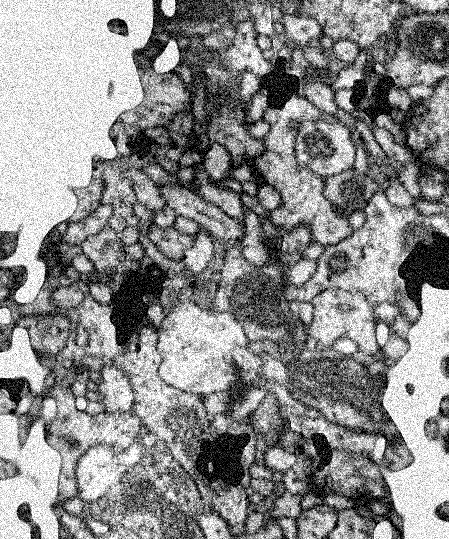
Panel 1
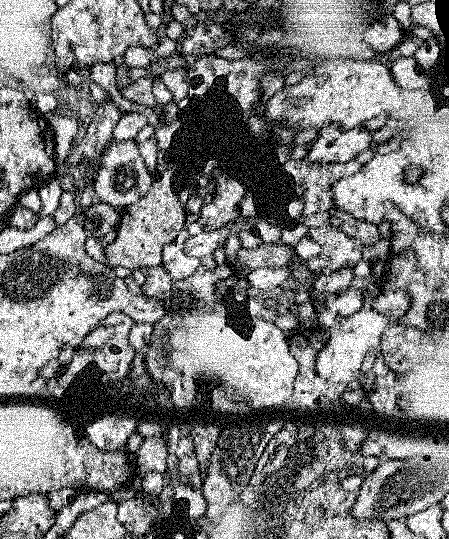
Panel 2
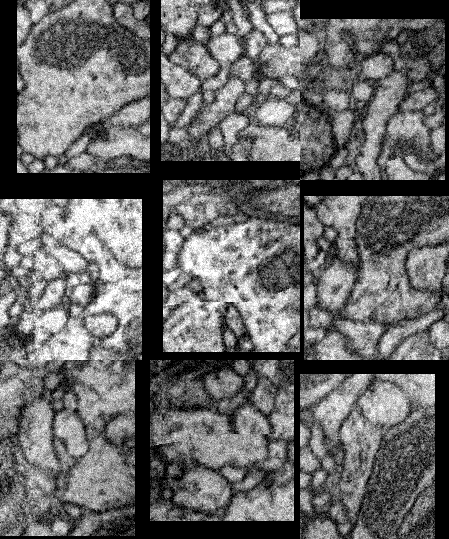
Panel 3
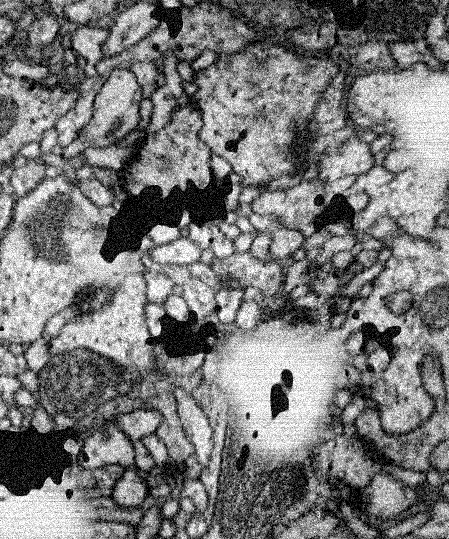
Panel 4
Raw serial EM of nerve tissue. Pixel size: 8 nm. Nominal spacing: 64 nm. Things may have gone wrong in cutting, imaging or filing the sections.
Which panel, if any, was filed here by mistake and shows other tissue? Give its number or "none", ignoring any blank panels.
none

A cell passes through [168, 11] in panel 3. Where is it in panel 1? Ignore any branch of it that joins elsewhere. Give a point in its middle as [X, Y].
[294, 195]

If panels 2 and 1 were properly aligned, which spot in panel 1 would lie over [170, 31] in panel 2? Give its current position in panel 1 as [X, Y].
[280, 1]

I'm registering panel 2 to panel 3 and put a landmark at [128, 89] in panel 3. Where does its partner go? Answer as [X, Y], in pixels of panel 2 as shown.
[93, 318]

